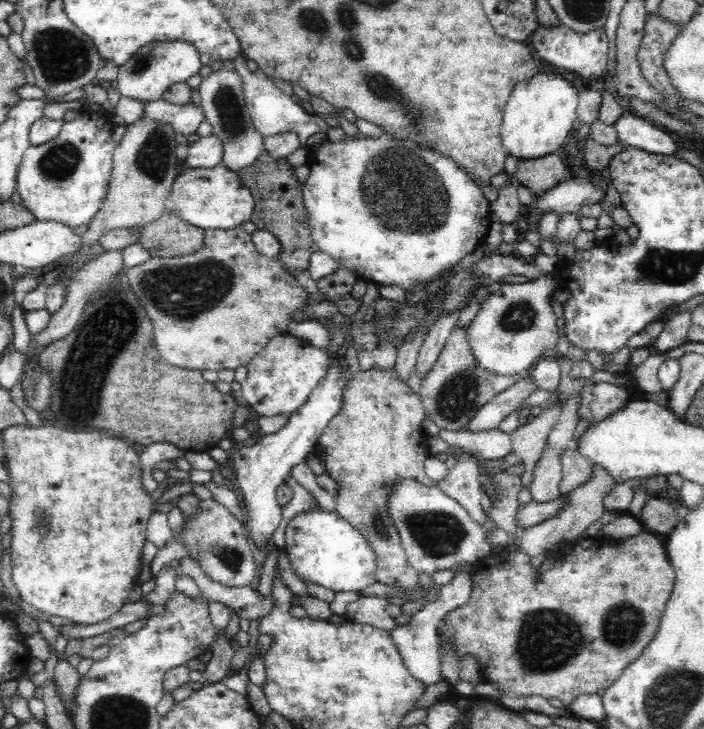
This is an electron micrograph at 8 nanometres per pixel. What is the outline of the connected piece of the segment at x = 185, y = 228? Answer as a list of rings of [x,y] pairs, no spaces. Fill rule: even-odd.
[[[166,210],[156,222],[142,228],[140,244],[152,254],[152,258],[196,254],[204,246],[204,230],[186,224],[172,210]]]

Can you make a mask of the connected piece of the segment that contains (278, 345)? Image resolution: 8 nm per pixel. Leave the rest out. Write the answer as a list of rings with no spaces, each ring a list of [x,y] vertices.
[[[290,334],[286,336],[276,336],[268,342],[268,346],[264,350],[260,350],[246,366],[248,370],[248,376],[242,384],[242,394],[246,398],[246,402],[250,404],[248,408],[262,414],[262,416],[290,416],[294,414],[298,408],[302,408],[306,402],[308,402],[308,396],[312,394],[312,390],[316,388],[316,384],[320,382],[320,378],[326,374],[326,354],[316,350],[314,346],[310,346],[308,342],[304,340],[298,340],[298,338],[292,338]]]

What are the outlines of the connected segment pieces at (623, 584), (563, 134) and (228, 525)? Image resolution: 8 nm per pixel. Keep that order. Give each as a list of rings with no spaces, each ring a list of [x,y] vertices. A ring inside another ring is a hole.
[[[652,532],[624,542],[596,538],[590,550],[582,550],[580,544],[574,542],[556,558],[556,566],[540,584],[532,582],[528,554],[514,556],[514,552],[508,552],[488,558],[488,564],[478,562],[470,602],[446,614],[438,626],[440,644],[444,634],[460,658],[470,654],[480,668],[488,668],[486,678],[498,684],[502,692],[500,702],[514,712],[526,712],[526,698],[532,694],[540,694],[548,700],[558,698],[570,712],[576,698],[608,690],[618,680],[624,666],[634,662],[652,640],[664,616],[664,604],[670,602],[668,598],[676,588],[676,572],[668,562],[668,548],[664,548]]]
[[[538,74],[536,78],[518,84],[506,104],[504,122],[500,128],[506,154],[518,158],[518,162],[556,154],[578,120],[578,100],[580,98],[574,84],[568,84],[560,76]]]
[[[218,502],[202,504],[202,512],[196,516],[196,520],[186,524],[182,542],[188,542],[192,548],[192,558],[200,562],[210,580],[220,582],[228,588],[246,588],[256,584],[256,562],[254,550],[248,544],[248,534],[244,534],[244,526]]]

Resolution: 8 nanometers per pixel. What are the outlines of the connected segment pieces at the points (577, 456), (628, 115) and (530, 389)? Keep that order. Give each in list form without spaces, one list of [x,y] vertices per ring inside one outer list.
[[[572,446],[568,450],[564,450],[562,454],[562,482],[560,482],[560,492],[562,494],[570,494],[576,488],[584,486],[590,482],[590,478],[594,476],[594,468],[592,464]]]
[[[628,108],[618,116],[618,120],[614,122],[614,128],[618,132],[620,144],[626,144],[638,150],[644,150],[650,154],[662,154],[662,156],[670,156],[674,150],[680,150],[672,140],[670,132],[650,124],[642,116],[632,114]]]
[[[522,378],[522,380],[514,382],[508,390],[504,390],[502,394],[494,396],[488,404],[484,404],[480,408],[480,412],[476,412],[476,416],[472,418],[468,428],[464,428],[464,430],[470,430],[474,434],[486,432],[486,430],[498,430],[500,422],[512,410],[516,410],[516,406],[520,402],[530,398],[534,392],[538,392],[538,386],[532,382],[532,378]]]

